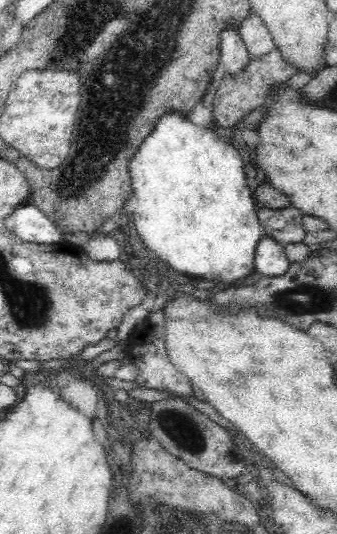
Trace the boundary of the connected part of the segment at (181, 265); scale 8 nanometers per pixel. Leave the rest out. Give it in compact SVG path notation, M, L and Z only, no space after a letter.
M165 112L165 115L160 117L160 120L156 123L151 134L147 135L146 139L139 146L139 149L133 154L133 157L129 163L128 174L132 179L132 194L136 197L137 207L134 211L132 218L134 219L135 227L141 235L141 241L171 269L175 269L177 273L187 273L187 275L193 275L193 277L205 277L205 279L219 279L227 285L235 285L237 281L241 281L243 277L251 275L255 272L261 276L275 278L282 276L285 271L288 270L290 261L285 256L283 242L277 242L273 238L262 235L262 227L259 221L259 209L258 205L254 202L254 196L251 196L251 190L246 184L245 167L243 160L239 152L235 150L236 143L228 142L226 139L219 138L217 133L213 132L215 127L201 128L195 126L188 116L181 116L179 112Z

